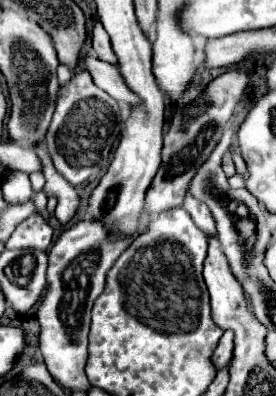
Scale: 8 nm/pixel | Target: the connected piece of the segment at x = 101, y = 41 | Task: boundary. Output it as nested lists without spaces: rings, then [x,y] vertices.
[[[94,22],[94,26],[92,26],[92,48],[94,48],[94,52],[96,52],[96,56],[100,58],[100,60],[106,60],[106,62],[110,62],[110,64],[116,64],[116,56],[114,56],[114,52],[112,52],[112,48],[110,48],[110,38],[108,38],[108,32],[104,30],[104,26],[102,26],[102,22]]]

